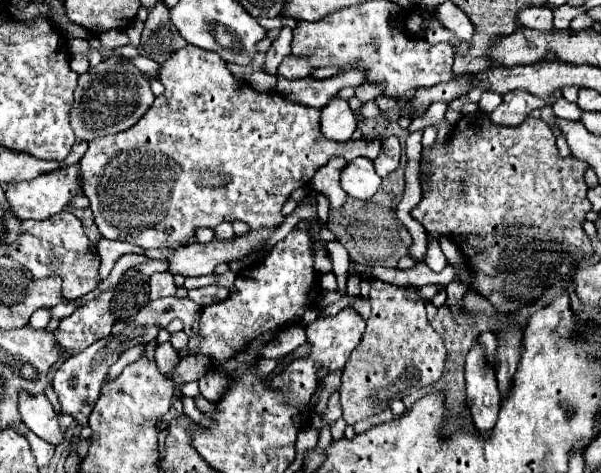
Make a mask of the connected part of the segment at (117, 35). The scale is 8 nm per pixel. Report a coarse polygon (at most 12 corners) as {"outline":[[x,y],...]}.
{"outline":[[118,29],[98,35],[100,43],[116,49],[128,43],[126,33]]}

